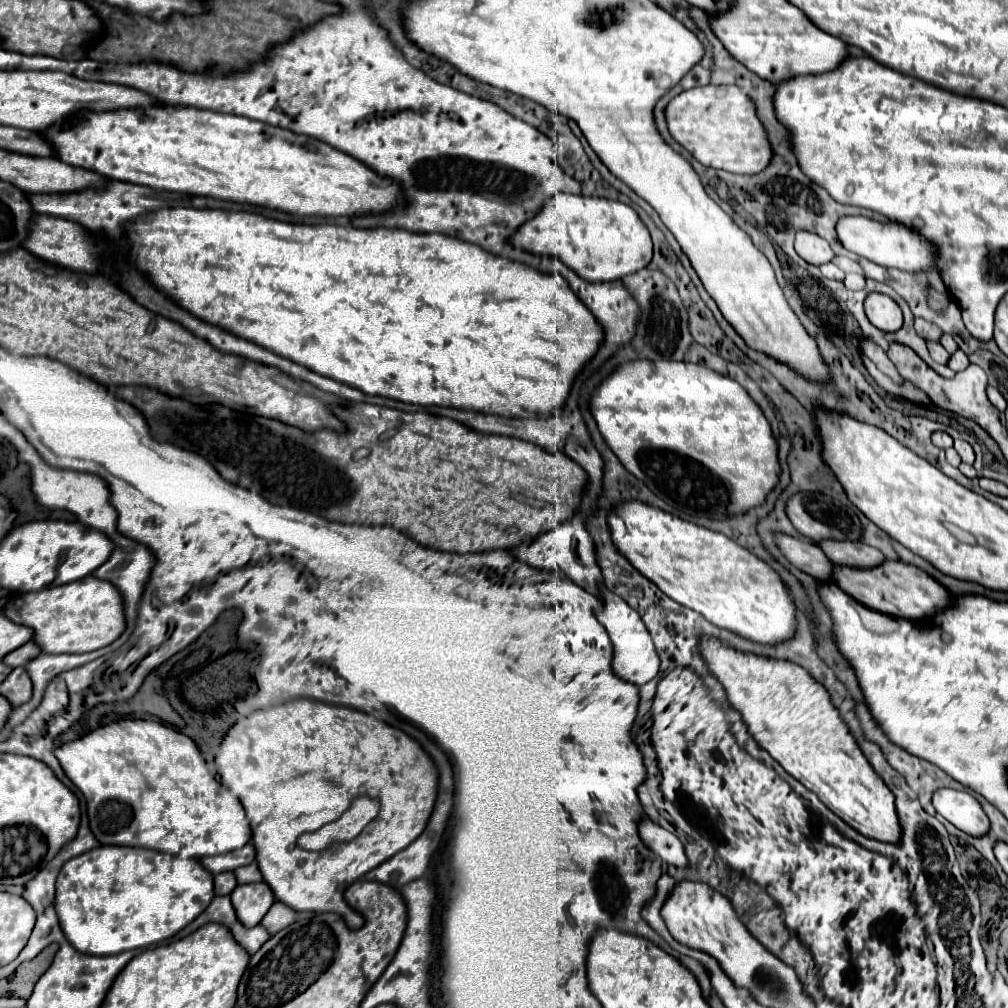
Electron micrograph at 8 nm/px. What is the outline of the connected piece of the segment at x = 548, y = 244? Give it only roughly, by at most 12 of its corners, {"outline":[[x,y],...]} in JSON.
{"outline":[[556,194],[508,240],[588,282],[652,260],[638,214]]}

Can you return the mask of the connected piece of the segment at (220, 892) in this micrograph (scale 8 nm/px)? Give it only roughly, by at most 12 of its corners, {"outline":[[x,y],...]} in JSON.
{"outline":[[234,872],[214,876],[214,894],[228,896],[236,888]]}

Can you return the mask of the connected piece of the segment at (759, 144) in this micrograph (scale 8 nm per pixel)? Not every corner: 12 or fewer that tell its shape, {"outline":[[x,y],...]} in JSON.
{"outline":[[684,90],[670,136],[704,166],[756,174],[772,152],[746,92]]}

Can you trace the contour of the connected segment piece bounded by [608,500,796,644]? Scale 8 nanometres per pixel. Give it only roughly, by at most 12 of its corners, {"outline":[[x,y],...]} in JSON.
{"outline":[[630,500],[612,542],[666,596],[760,644],[794,634],[780,576]]}

